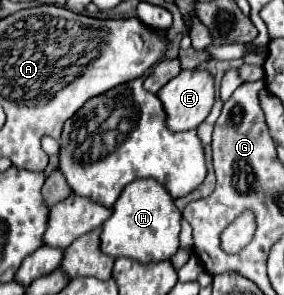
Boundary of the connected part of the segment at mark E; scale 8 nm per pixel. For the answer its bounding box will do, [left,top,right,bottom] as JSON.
[157,70,215,132]

